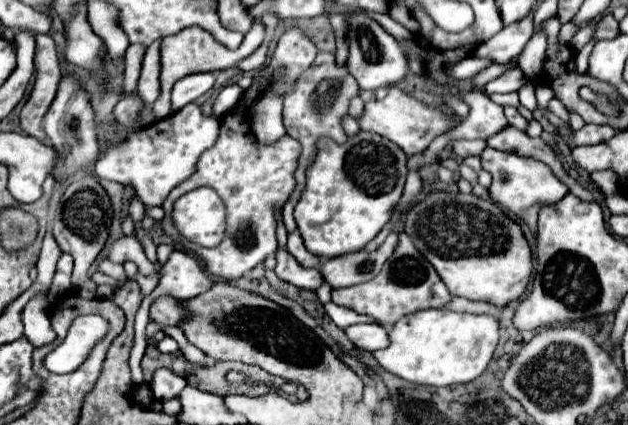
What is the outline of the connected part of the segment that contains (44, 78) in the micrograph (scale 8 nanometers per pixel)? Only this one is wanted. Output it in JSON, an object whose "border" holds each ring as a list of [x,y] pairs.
{"border":[[[37,34],[35,42],[37,42],[35,46],[37,80],[35,80],[29,100],[25,102],[21,110],[21,128],[29,136],[47,144],[47,138],[43,132],[43,116],[47,114],[55,98],[55,92],[61,80],[61,68],[59,68],[57,48],[51,34]]]}

